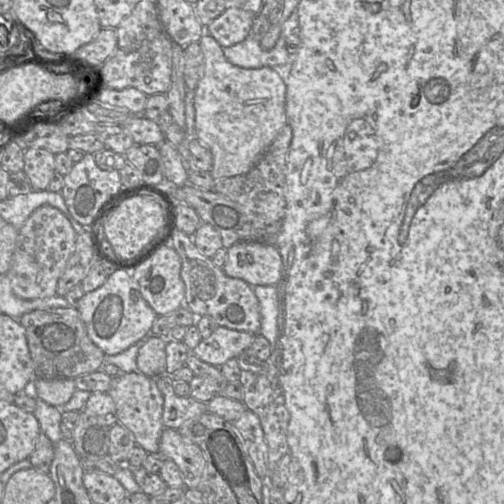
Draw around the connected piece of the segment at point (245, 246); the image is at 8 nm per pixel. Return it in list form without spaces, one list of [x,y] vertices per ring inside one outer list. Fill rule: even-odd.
[[[258,241],[239,242],[228,248],[228,259],[223,271],[227,276],[240,278],[250,286],[277,285],[282,279],[282,257],[273,244]]]

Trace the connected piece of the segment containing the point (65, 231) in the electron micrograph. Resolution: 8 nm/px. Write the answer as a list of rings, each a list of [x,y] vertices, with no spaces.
[[[42,205],[32,212],[18,230],[16,246],[6,275],[13,293],[25,300],[57,295],[58,280],[73,253],[77,233],[57,208]]]

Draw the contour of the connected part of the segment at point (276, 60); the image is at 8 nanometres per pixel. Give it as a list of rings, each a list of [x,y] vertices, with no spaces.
[[[295,10],[283,25],[281,35],[272,49],[264,50],[260,41],[250,33],[242,42],[223,47],[224,55],[231,64],[242,68],[275,68],[293,63],[293,57],[287,51],[286,39],[291,33],[298,33],[298,25],[299,15]]]

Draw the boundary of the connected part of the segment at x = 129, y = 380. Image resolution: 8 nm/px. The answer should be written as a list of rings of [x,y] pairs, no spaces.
[[[140,372],[121,373],[113,377],[108,395],[115,403],[118,423],[132,432],[136,444],[149,454],[159,453],[159,441],[165,428],[162,422],[164,399],[155,378]]]

